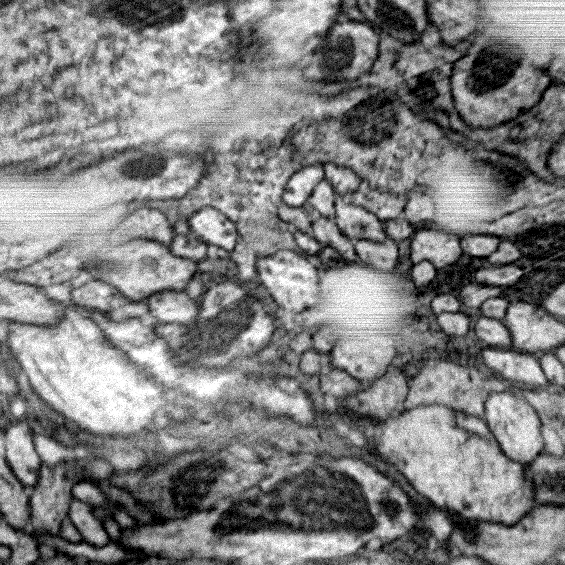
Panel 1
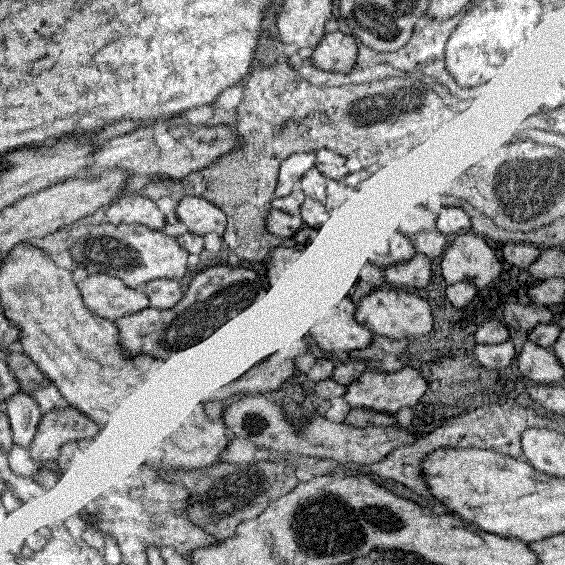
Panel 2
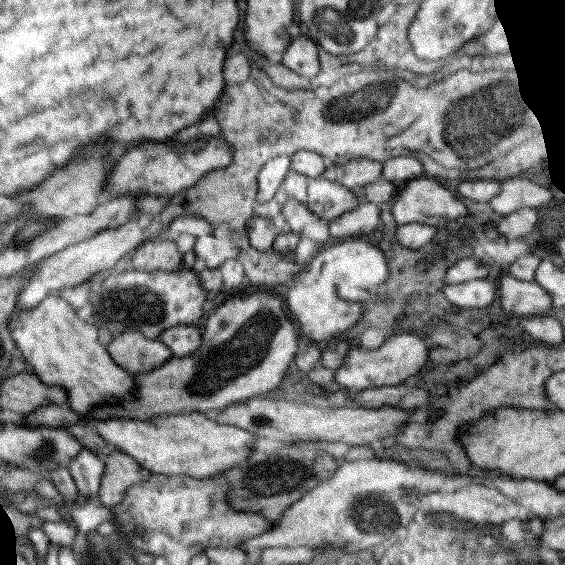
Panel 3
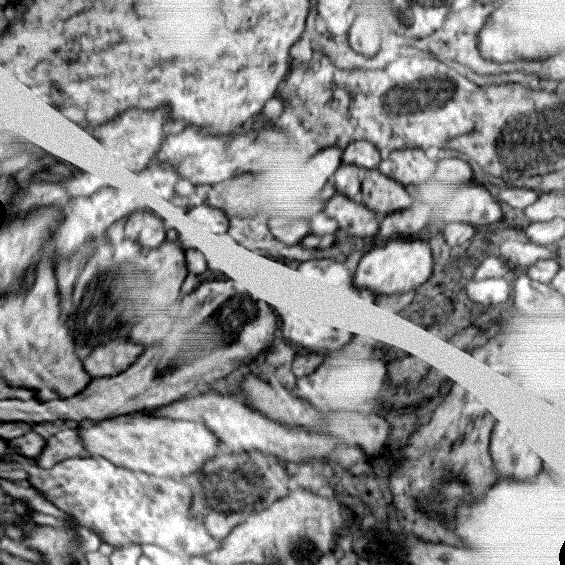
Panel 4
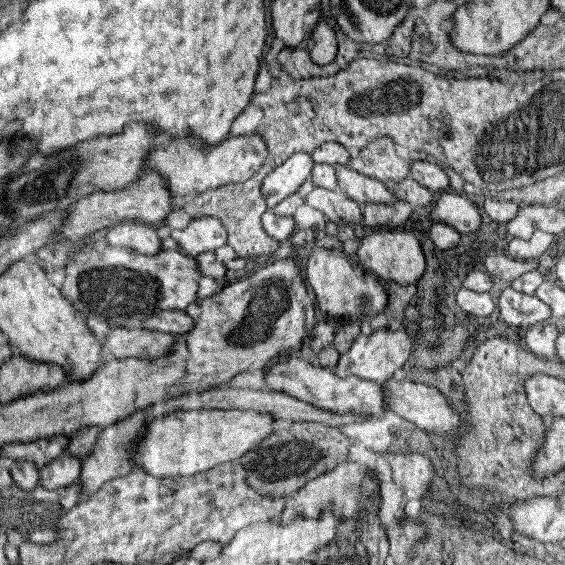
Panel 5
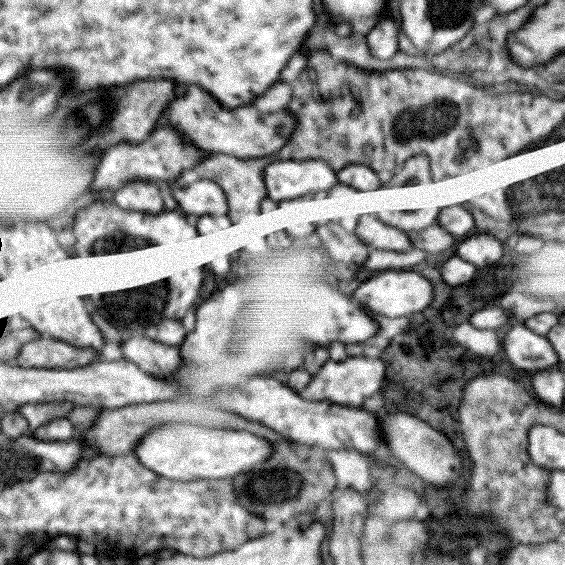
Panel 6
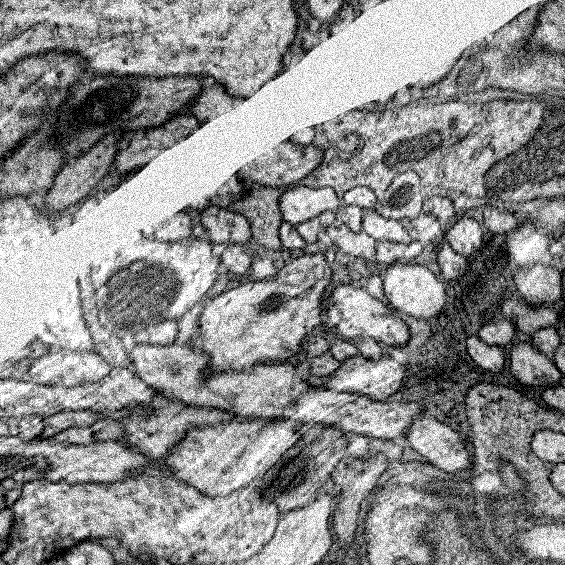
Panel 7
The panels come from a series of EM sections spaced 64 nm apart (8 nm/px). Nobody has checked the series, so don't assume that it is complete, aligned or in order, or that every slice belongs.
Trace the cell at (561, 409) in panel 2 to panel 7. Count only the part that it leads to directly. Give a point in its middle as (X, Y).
(560, 399)

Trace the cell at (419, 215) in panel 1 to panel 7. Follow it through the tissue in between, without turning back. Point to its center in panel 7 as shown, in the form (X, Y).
(443, 209)

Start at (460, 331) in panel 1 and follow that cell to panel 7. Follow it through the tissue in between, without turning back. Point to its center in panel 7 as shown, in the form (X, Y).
(491, 360)

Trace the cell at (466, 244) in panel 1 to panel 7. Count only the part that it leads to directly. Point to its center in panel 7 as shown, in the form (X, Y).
(496, 221)

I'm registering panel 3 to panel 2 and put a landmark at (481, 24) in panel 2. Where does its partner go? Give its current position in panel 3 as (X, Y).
(436, 6)

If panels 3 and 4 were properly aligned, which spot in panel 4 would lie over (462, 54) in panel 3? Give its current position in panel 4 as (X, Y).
(523, 74)

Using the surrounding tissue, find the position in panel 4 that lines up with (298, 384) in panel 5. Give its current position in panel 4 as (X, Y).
(252, 397)

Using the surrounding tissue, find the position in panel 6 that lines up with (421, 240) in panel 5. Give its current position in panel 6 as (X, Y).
(425, 283)

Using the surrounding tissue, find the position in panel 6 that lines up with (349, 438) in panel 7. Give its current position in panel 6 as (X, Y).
(340, 456)

